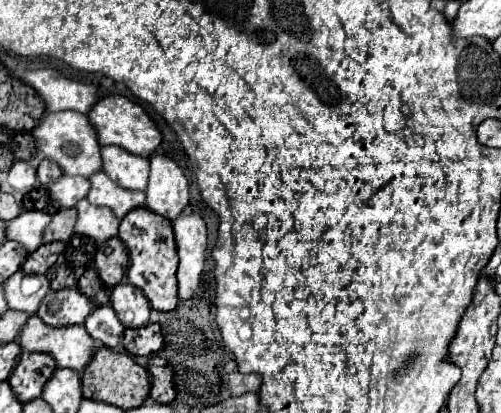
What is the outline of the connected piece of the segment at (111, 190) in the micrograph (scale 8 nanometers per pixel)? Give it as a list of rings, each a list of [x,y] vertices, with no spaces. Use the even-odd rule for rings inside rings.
[[[97,172],[89,178],[91,190],[87,200],[95,206],[109,206],[113,214],[123,220],[125,214],[137,208],[145,208],[145,192],[131,192],[117,186],[105,172]]]

